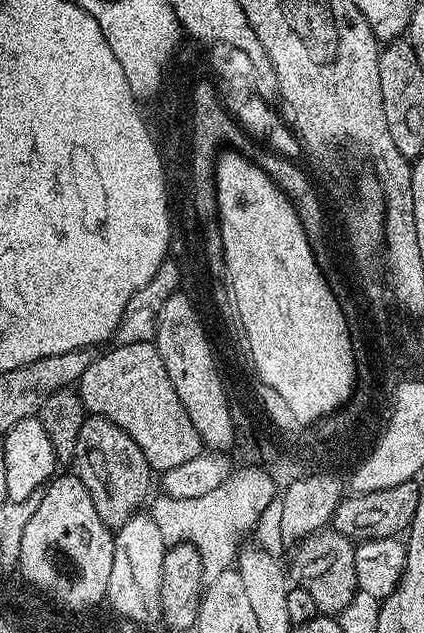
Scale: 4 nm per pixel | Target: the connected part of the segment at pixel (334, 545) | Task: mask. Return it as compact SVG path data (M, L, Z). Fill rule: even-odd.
M324 529L316 535L310 535L294 548L295 560L289 563L289 571L297 578L298 586L303 587L317 601L317 609L324 615L338 616L340 611L353 601L359 590L355 569L355 547L352 540L334 529Z

